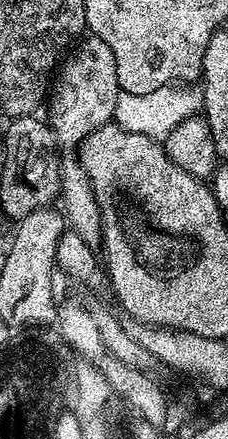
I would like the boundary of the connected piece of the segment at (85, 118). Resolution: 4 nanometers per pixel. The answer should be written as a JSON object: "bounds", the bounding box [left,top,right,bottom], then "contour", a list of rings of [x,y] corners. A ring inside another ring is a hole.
{"bounds":[48,36,119,251],"contour":[[[88,36],[79,41],[63,59],[48,100],[48,123],[58,140],[59,149],[65,153],[59,161],[61,186],[58,206],[67,227],[79,234],[94,251],[99,251],[102,245],[102,211],[95,199],[91,180],[87,172],[81,168],[79,157],[66,155],[66,152],[77,151],[88,134],[113,121],[119,91],[112,50],[102,39]]]}

